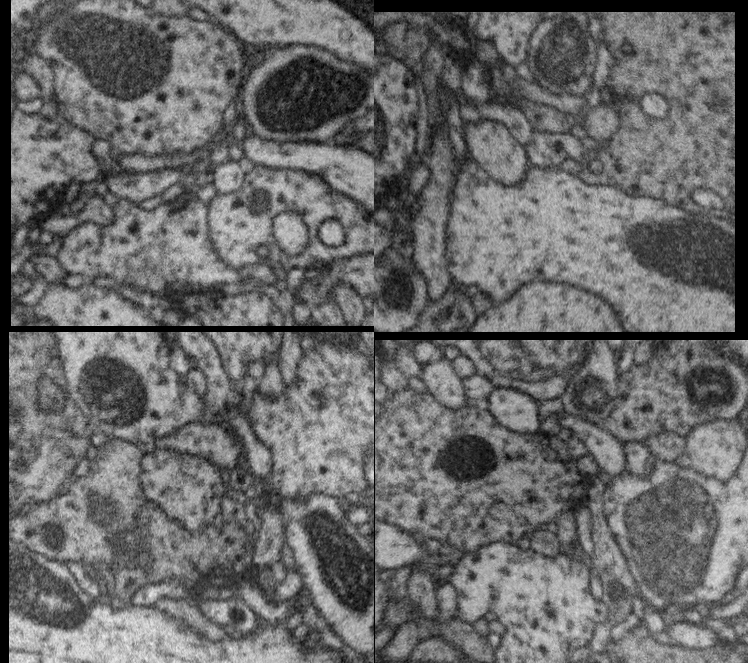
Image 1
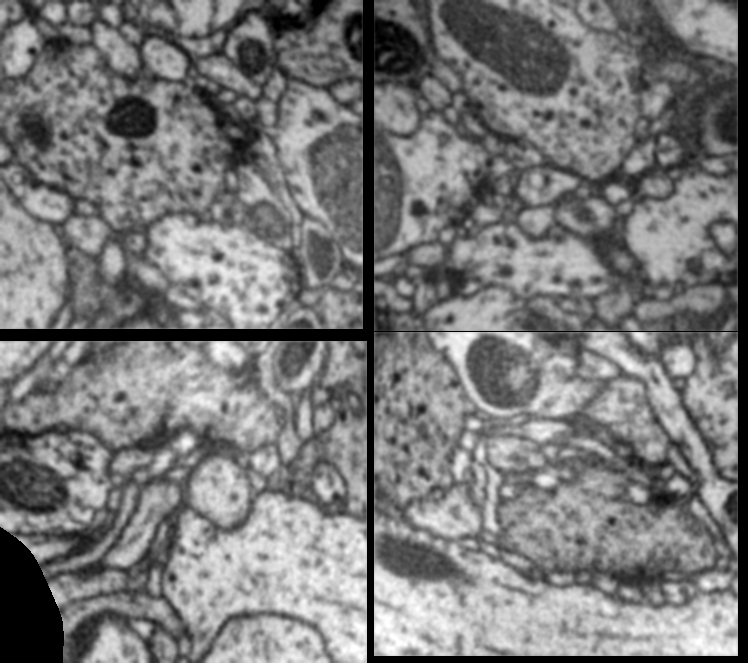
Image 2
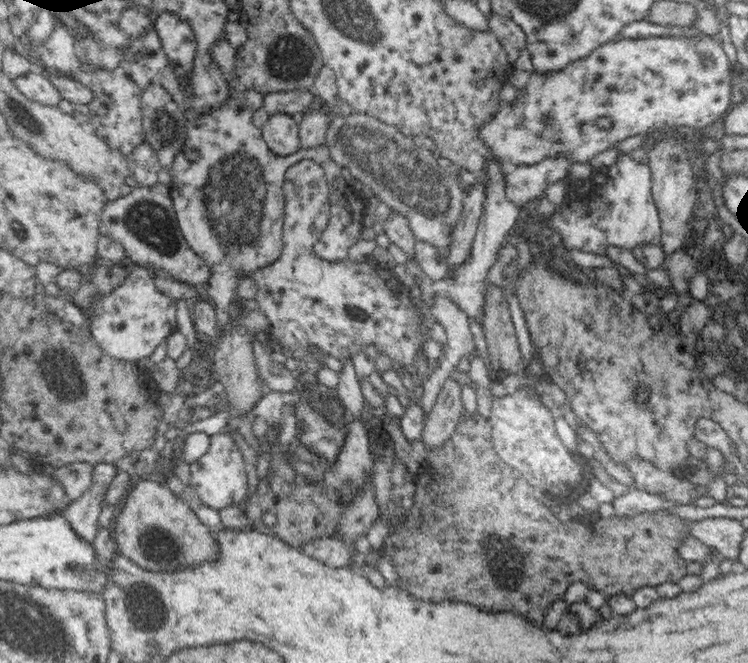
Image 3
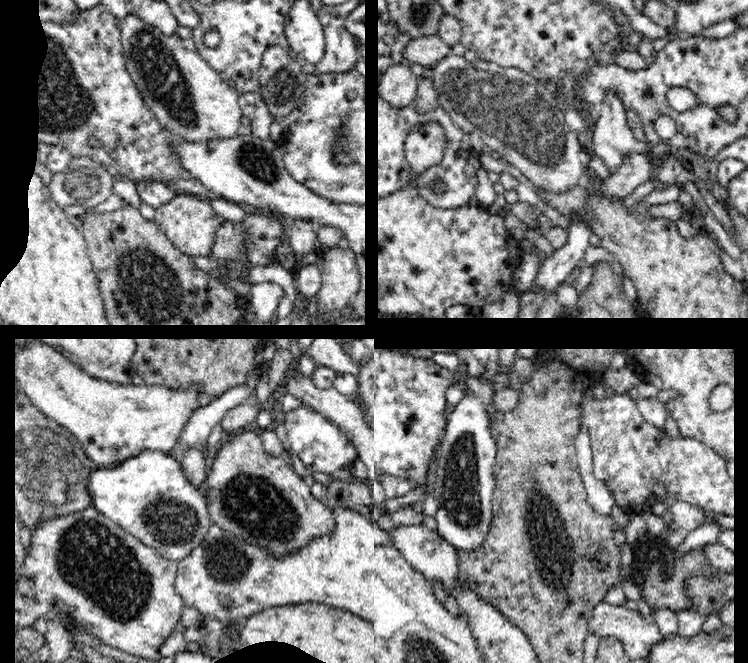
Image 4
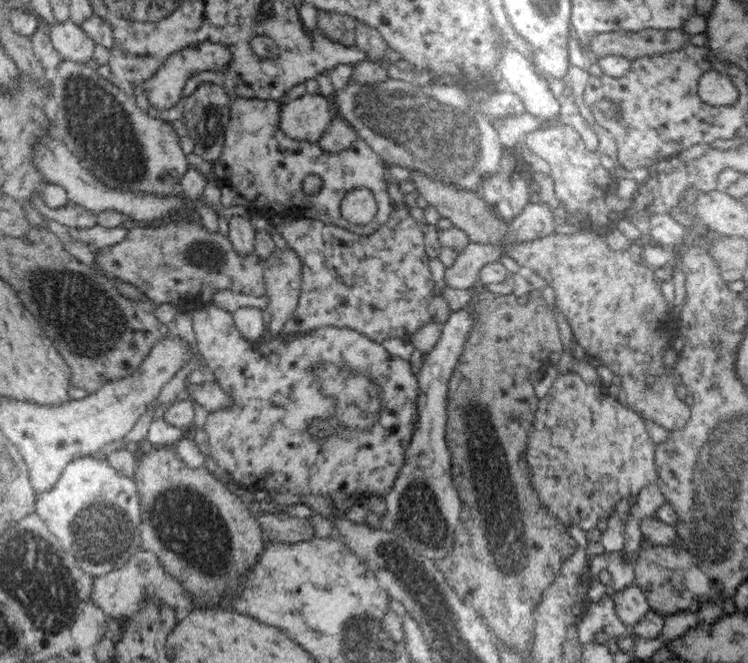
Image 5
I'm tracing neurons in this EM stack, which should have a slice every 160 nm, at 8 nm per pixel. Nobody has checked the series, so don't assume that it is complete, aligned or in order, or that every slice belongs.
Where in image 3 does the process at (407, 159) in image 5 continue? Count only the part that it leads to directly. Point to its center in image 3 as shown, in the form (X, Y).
(389, 165)

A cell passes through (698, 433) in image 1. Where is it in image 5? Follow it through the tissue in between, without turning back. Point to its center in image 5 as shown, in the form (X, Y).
(305, 120)

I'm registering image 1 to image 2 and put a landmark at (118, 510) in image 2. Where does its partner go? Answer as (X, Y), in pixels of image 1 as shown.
(411, 162)

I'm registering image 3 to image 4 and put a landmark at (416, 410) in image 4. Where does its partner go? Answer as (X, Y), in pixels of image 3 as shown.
(341, 424)

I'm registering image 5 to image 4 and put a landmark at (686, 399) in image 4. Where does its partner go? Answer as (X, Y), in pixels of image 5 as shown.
(627, 380)

